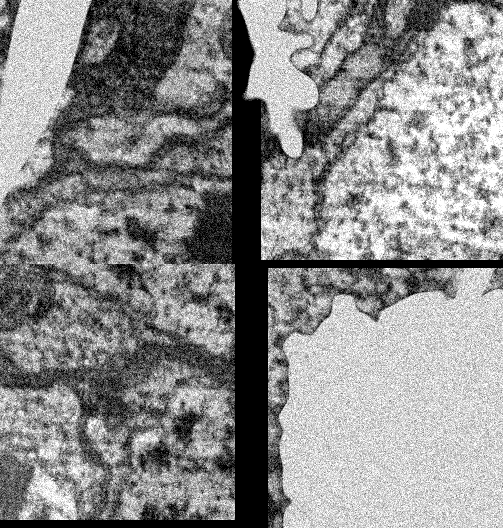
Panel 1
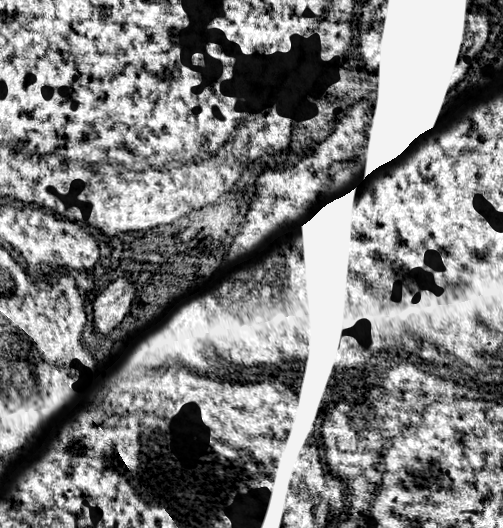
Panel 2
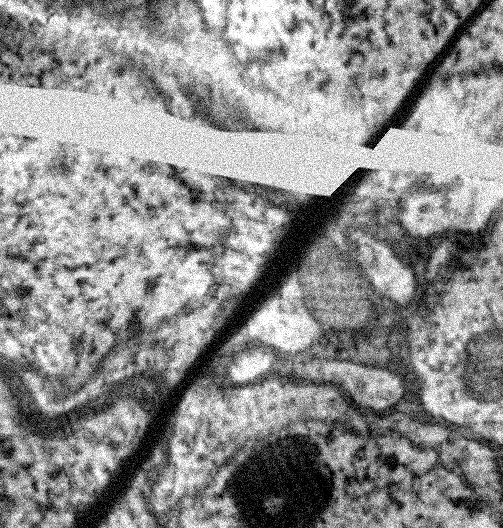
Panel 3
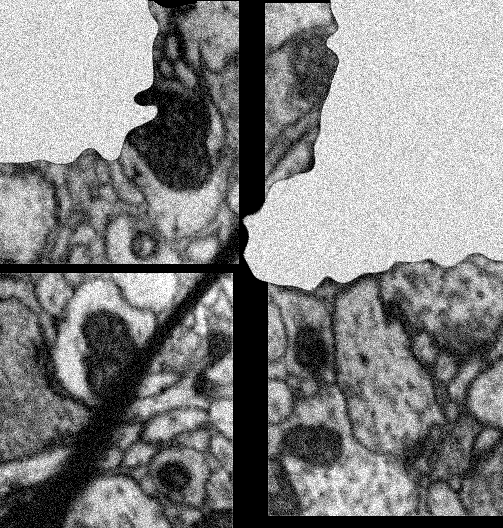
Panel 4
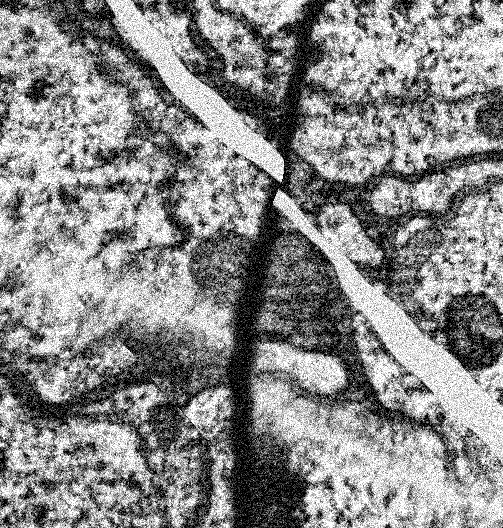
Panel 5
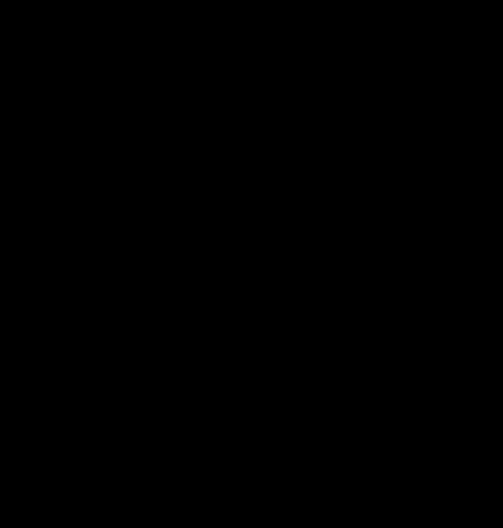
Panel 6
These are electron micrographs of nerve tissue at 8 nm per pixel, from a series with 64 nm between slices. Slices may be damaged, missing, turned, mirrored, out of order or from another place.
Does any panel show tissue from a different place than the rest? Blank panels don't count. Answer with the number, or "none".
4

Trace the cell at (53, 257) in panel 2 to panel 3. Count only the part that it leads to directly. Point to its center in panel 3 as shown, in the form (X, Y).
(468, 206)

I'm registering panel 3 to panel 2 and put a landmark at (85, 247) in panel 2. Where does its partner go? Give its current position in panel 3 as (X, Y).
(421, 217)

